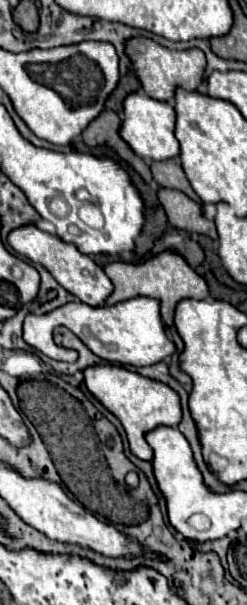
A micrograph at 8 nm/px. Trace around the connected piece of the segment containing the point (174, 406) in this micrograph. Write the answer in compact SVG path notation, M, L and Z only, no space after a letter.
M94 365L84 371L84 381L90 393L112 413L120 419L120 423L126 429L130 451L144 459L152 461L154 453L150 445L146 443L146 433L160 427L160 425L172 425L176 427L182 421L182 407L180 407L180 397L174 389L168 385L142 377L134 371L128 371L118 365Z

